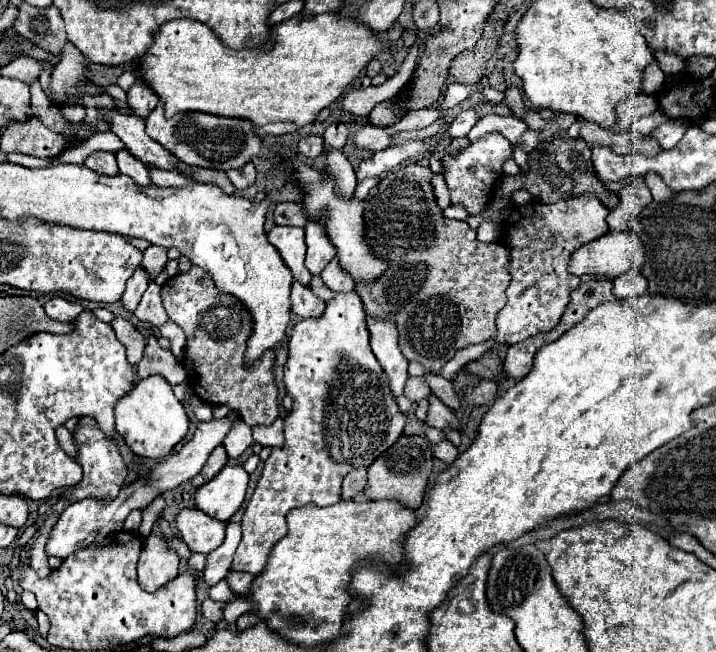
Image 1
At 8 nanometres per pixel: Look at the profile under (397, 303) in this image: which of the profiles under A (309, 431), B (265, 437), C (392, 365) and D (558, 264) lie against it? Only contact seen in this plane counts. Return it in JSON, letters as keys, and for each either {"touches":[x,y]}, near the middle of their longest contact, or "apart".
{"A":{"touches":[361,300]},"B":"apart","C":{"touches":[397,330]},"D":{"touches":[506,288]}}

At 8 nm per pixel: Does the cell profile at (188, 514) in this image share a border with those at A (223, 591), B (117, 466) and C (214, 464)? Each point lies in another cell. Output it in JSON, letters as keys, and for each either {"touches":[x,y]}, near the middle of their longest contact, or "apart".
{"A":"apart","B":"apart","C":"apart"}

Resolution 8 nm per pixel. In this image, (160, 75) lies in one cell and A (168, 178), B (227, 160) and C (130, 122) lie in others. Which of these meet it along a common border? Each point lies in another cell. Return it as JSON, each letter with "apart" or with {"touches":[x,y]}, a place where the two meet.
{"A":"apart","B":{"touches":[203,112]},"C":"apart"}

